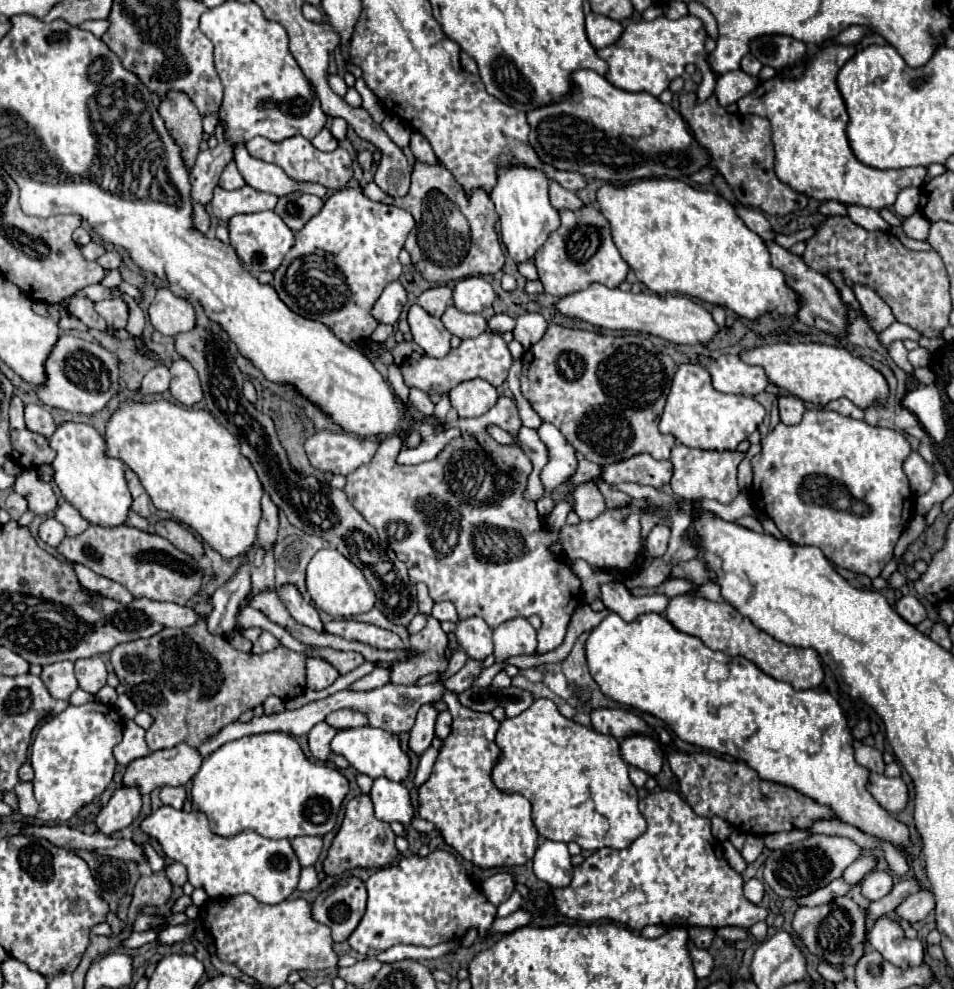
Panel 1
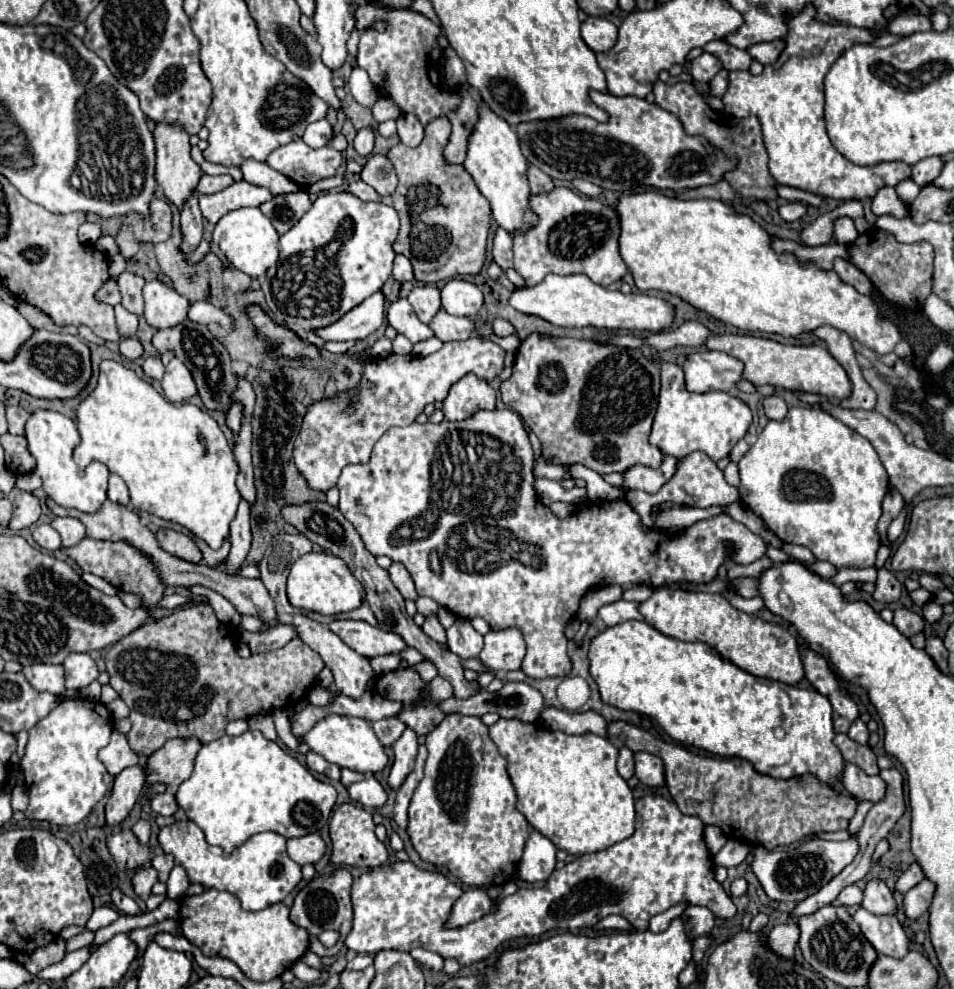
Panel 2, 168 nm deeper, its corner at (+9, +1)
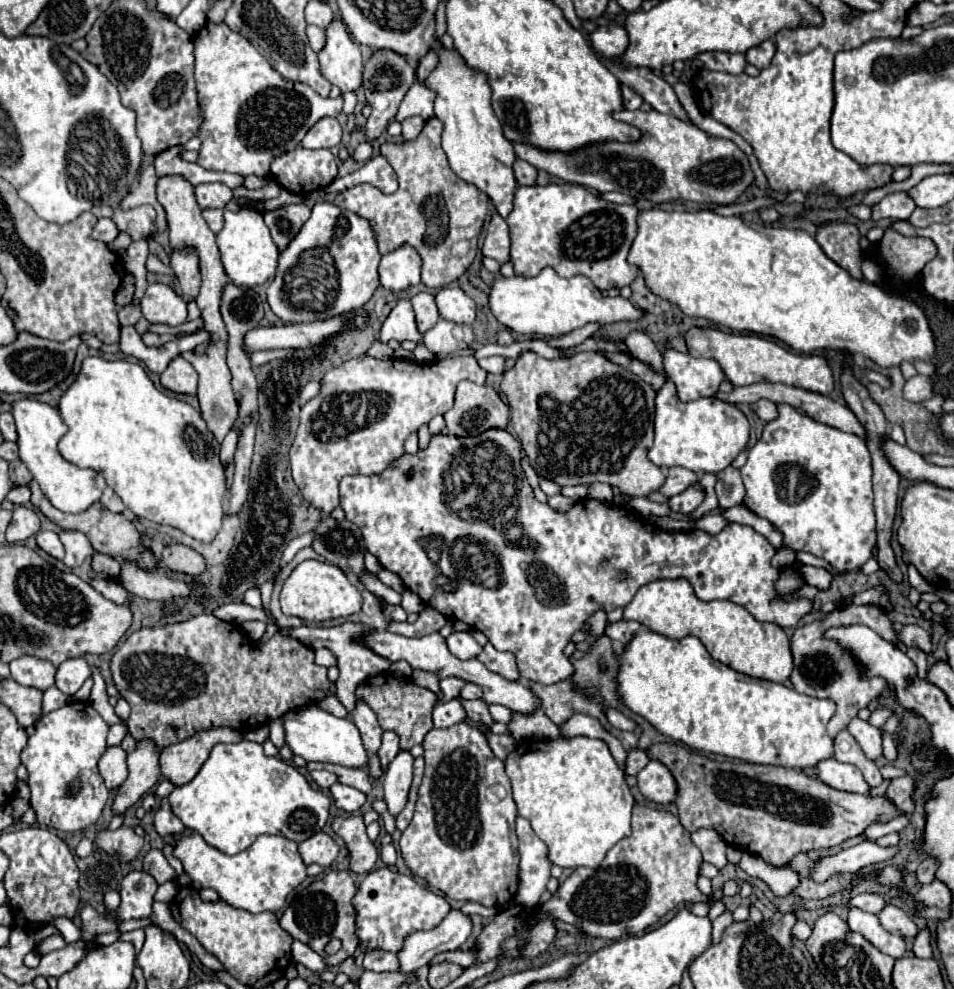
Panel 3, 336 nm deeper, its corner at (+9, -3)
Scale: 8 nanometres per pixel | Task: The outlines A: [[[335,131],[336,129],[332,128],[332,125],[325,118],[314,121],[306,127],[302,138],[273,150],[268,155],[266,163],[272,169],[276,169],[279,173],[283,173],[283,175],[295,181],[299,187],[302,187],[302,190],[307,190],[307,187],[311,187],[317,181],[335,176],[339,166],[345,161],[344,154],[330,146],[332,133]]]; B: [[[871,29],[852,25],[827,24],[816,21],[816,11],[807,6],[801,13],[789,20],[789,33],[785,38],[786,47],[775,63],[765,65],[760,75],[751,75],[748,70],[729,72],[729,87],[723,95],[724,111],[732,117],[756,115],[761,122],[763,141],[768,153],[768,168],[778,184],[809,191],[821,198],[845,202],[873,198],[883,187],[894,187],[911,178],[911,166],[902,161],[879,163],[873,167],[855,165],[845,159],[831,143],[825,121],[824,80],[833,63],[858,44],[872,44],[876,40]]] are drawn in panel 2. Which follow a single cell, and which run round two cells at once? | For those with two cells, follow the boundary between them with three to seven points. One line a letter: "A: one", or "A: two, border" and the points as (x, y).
A: two, border (301, 139), (312, 148), (318, 148), (325, 144), (329, 145)
B: one

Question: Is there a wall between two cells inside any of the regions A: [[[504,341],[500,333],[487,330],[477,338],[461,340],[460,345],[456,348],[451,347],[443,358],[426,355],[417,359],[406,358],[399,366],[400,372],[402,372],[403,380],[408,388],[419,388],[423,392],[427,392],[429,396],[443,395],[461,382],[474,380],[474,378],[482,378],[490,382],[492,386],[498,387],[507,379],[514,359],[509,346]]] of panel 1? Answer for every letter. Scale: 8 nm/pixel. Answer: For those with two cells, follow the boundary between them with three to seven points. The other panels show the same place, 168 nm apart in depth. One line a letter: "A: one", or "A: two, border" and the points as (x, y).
A: one

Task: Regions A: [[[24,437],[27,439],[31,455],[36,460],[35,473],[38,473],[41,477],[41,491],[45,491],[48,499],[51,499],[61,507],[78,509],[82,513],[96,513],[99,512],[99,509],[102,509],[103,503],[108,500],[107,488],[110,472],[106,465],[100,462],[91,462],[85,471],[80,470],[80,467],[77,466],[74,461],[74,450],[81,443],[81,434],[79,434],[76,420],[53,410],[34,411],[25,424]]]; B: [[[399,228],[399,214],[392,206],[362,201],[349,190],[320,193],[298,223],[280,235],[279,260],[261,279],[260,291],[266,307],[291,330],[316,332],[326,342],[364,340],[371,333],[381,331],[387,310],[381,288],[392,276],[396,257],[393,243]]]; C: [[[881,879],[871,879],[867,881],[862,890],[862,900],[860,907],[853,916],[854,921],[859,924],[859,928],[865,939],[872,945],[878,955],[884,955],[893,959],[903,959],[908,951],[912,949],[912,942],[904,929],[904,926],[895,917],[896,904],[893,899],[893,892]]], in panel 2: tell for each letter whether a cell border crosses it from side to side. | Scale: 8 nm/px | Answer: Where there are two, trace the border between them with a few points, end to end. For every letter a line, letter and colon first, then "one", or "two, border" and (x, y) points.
A: one
B: two, border (380, 290), (372, 292), (333, 323), (320, 328), (317, 332)
C: two, border (861, 908), (866, 908), (876, 914), (894, 914)

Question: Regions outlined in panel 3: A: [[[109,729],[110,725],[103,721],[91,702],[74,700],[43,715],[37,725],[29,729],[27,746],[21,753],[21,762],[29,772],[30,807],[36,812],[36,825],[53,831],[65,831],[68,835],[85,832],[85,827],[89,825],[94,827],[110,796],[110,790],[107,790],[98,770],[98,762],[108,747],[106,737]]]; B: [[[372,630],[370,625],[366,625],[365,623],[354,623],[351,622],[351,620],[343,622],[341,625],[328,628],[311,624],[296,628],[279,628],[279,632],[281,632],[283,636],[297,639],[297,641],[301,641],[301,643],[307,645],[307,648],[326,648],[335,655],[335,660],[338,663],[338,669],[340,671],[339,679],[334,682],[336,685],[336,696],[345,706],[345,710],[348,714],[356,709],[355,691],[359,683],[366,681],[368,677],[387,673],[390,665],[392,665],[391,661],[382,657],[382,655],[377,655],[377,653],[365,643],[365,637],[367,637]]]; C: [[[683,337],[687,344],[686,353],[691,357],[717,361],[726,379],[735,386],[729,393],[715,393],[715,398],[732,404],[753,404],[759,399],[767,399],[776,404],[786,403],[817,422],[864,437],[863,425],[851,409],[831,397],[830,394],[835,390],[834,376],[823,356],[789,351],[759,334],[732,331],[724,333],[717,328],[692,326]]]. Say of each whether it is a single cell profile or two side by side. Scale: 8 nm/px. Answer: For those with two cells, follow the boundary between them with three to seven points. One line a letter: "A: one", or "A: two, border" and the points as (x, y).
A: one
B: one
C: two, border (735, 387), (760, 381), (781, 382), (830, 395)

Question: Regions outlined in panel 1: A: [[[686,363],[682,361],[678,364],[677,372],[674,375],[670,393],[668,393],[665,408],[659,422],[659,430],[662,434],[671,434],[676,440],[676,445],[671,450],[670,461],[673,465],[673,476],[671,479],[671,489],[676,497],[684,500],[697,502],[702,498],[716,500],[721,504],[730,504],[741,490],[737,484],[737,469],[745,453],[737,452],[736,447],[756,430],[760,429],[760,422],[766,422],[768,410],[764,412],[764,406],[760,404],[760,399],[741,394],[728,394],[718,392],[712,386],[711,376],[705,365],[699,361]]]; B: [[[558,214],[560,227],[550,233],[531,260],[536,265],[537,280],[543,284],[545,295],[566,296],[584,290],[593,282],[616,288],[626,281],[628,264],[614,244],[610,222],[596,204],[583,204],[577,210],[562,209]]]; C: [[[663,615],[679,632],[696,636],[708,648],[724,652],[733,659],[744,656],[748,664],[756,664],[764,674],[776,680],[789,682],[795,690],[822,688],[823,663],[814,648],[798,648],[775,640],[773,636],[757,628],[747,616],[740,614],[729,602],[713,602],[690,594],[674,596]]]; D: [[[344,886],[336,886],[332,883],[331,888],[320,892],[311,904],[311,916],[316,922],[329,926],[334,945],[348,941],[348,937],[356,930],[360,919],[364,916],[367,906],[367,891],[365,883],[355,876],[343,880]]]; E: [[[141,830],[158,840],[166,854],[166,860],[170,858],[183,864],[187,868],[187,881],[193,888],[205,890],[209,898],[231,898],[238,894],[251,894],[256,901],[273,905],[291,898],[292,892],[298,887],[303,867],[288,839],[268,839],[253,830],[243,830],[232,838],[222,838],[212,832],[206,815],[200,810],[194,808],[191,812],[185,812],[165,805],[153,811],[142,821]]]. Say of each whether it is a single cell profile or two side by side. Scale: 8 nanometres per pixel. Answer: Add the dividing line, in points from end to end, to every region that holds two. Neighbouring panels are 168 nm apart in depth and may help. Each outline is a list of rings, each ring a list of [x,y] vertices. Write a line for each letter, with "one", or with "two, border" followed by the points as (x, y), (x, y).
A: two, border (677, 444), (681, 443), (690, 447), (710, 450), (735, 450)
B: one
C: one
D: one
E: one

